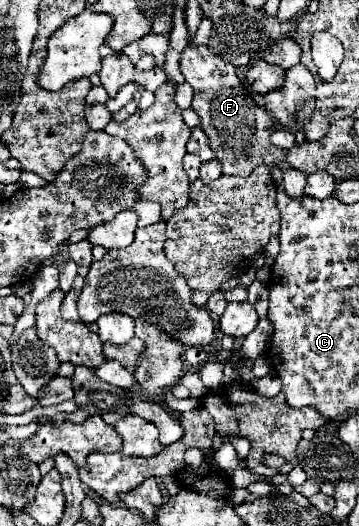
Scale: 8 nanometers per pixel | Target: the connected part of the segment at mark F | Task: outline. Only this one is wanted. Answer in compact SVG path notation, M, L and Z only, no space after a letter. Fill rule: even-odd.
M187 46L181 54L181 72L195 92L191 108L201 118L201 130L207 134L209 148L213 150L215 158L223 164L223 174L239 174L239 176L251 174L261 164L265 164L267 168L273 168L273 166L279 166L287 158L287 150L273 146L269 140L275 130L273 118L269 116L269 112L263 106L259 106L253 100L253 96L249 96L247 88L239 80L239 70L233 64L225 64L207 46Z

